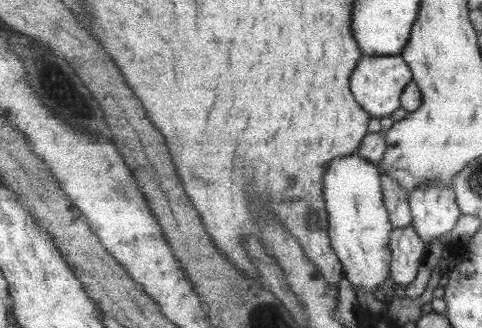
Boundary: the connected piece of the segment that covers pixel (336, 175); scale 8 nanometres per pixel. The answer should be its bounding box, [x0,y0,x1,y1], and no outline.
[324,153,395,295]

